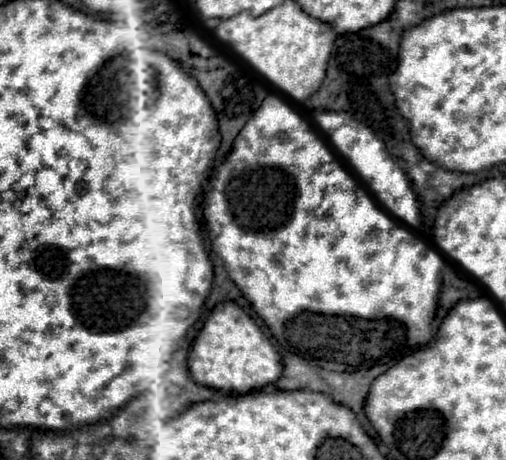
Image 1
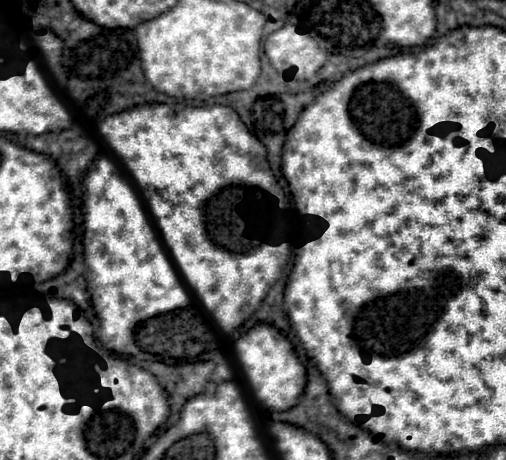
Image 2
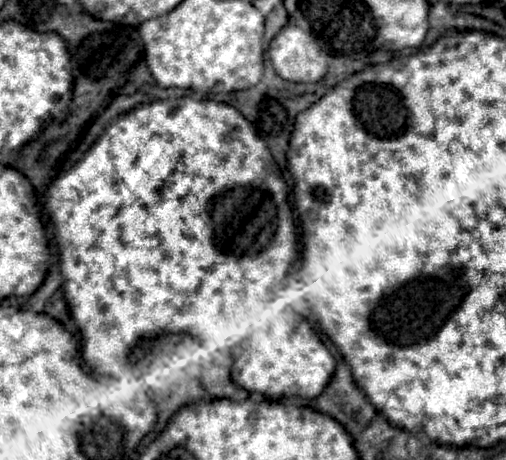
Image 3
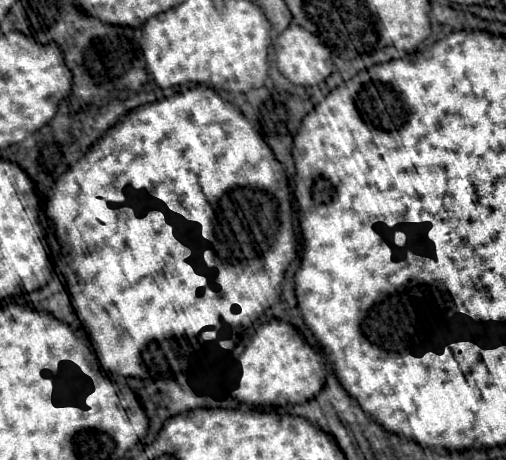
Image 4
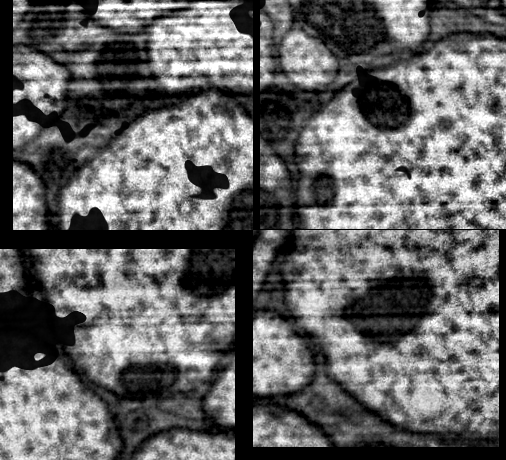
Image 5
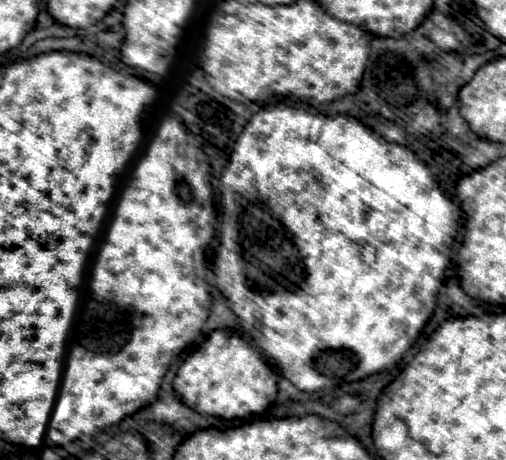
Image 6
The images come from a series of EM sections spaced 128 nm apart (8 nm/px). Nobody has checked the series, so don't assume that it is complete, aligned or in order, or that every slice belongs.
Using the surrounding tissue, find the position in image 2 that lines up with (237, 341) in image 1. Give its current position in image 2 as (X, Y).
(257, 357)

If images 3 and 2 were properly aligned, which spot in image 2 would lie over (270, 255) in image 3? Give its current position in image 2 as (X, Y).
(260, 261)

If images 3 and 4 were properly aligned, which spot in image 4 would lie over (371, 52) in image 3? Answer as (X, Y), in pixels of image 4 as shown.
(377, 48)

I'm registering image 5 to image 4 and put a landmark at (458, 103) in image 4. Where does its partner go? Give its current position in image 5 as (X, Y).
(464, 101)

